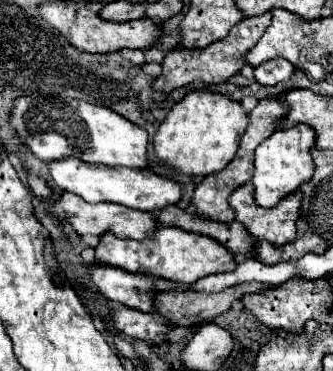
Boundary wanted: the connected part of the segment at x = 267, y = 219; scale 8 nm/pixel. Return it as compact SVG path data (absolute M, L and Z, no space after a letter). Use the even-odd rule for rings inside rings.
M245 183L235 189L229 197L231 207L235 209L235 219L247 227L255 239L265 239L277 247L295 239L297 219L303 193L297 189L293 195L287 195L277 207L263 209L255 203L251 195L251 185Z

